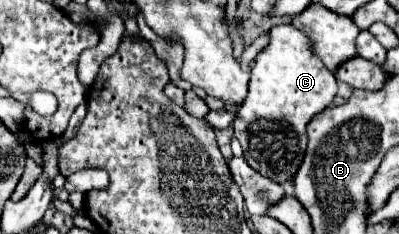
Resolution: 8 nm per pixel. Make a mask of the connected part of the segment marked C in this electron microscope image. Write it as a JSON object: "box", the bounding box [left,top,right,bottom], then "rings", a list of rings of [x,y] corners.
{"box":[234,24,336,184],"rings":[[[290,24],[274,26],[270,30],[270,44],[254,60],[254,66],[250,72],[250,92],[234,120],[234,136],[240,140],[240,144],[244,148],[244,160],[256,172],[260,172],[262,176],[266,176],[278,184],[292,180],[306,154],[308,122],[318,112],[324,112],[332,104],[334,96],[336,96],[336,78],[322,64],[322,60],[318,60],[318,56],[314,56],[308,36]]]}

